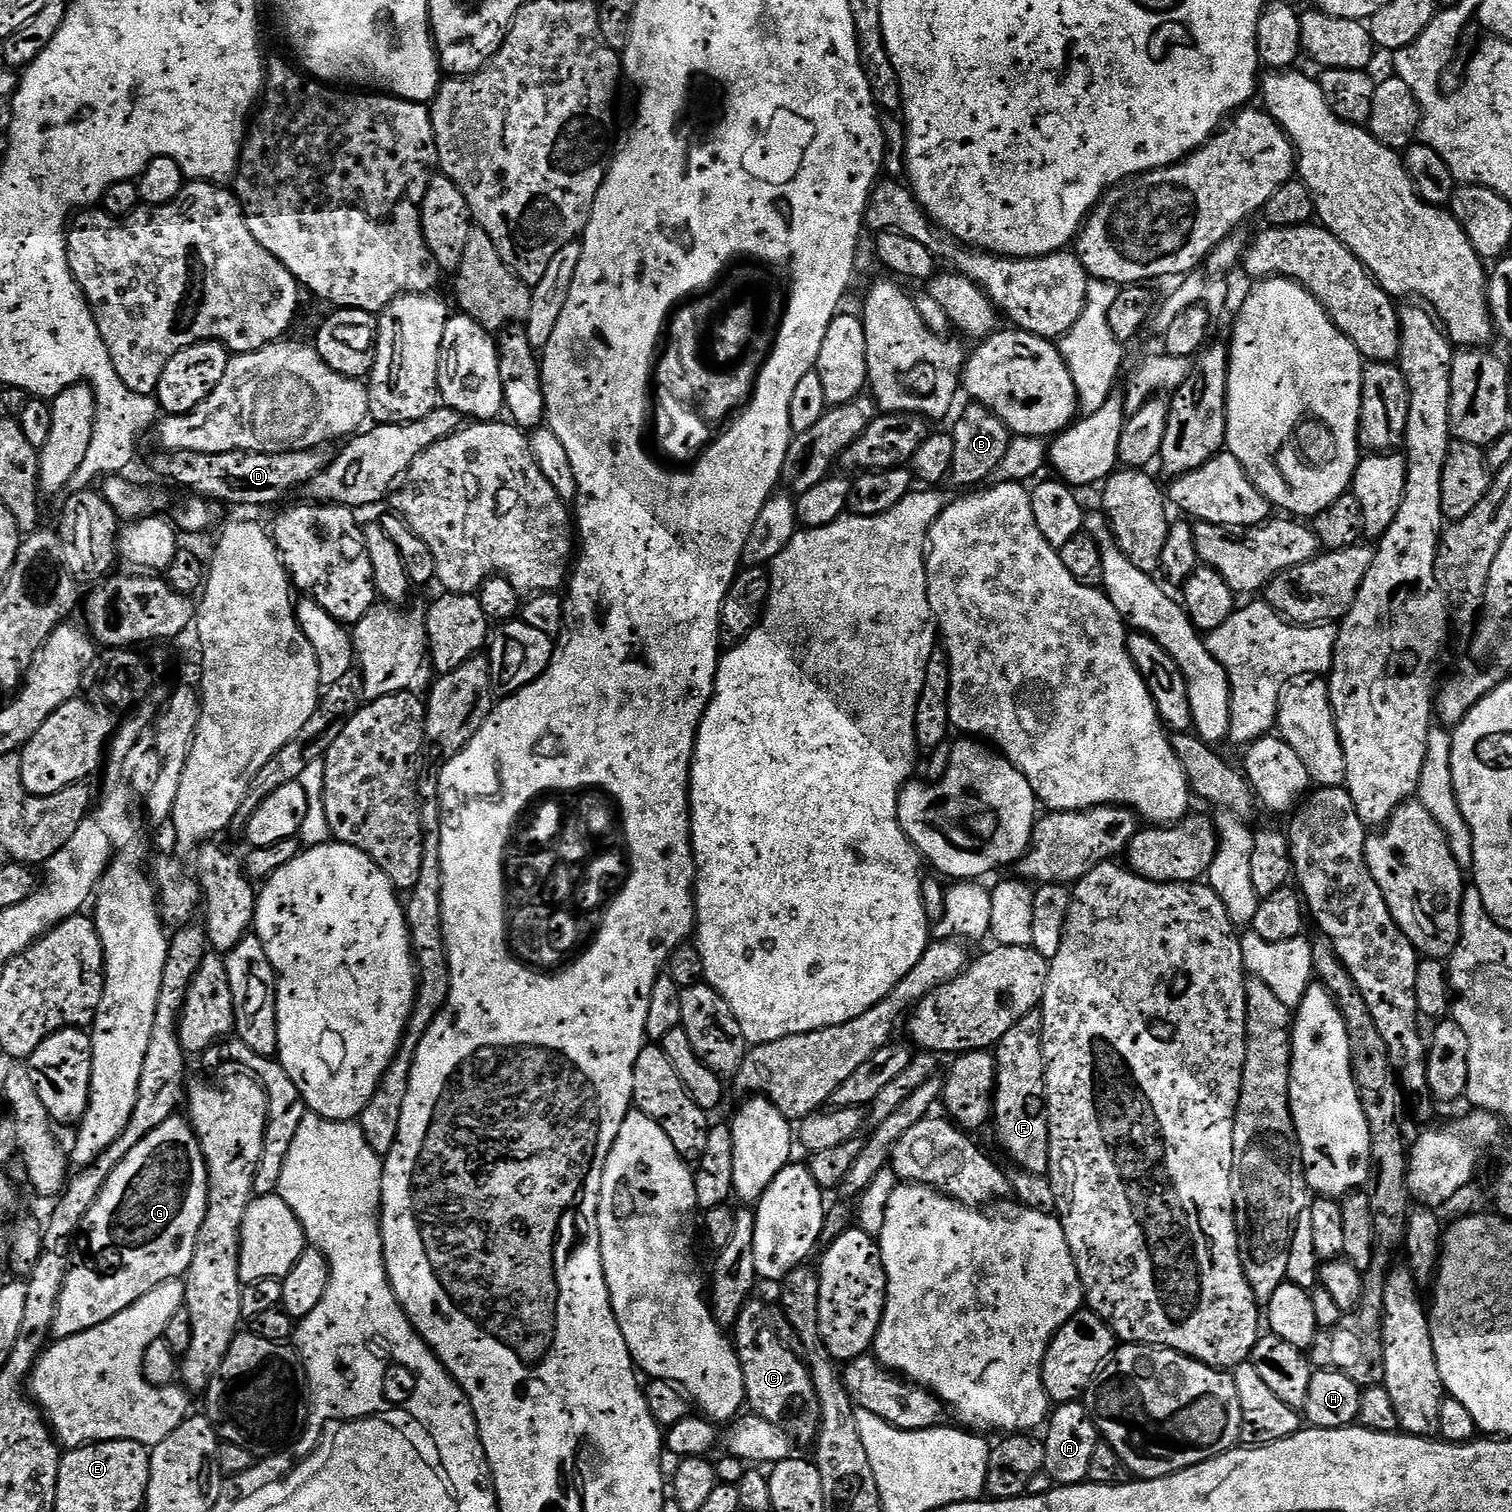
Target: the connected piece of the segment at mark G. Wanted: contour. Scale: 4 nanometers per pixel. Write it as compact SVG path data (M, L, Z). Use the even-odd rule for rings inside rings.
M183 1115L171 1116L158 1130L146 1134L126 1158L108 1175L98 1202L90 1206L90 1214L82 1218L82 1226L74 1237L72 1265L68 1267L66 1282L62 1288L52 1335L65 1340L74 1334L82 1334L126 1310L142 1294L150 1294L154 1286L162 1286L167 1280L181 1279L187 1273L194 1258L194 1246L198 1230L208 1209L208 1163L200 1139L191 1123Z

